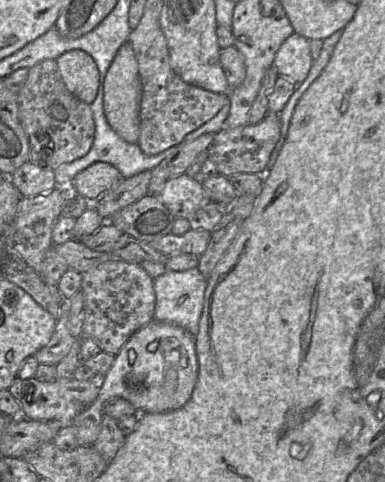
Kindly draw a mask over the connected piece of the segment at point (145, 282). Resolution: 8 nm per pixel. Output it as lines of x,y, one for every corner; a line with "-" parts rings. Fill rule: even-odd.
122,260
108,261
81,273
85,296
85,320
81,336
68,355
56,365
56,378
70,378
81,362
80,339
94,339
101,350
116,356
129,338
154,319
156,295
154,279
140,264

